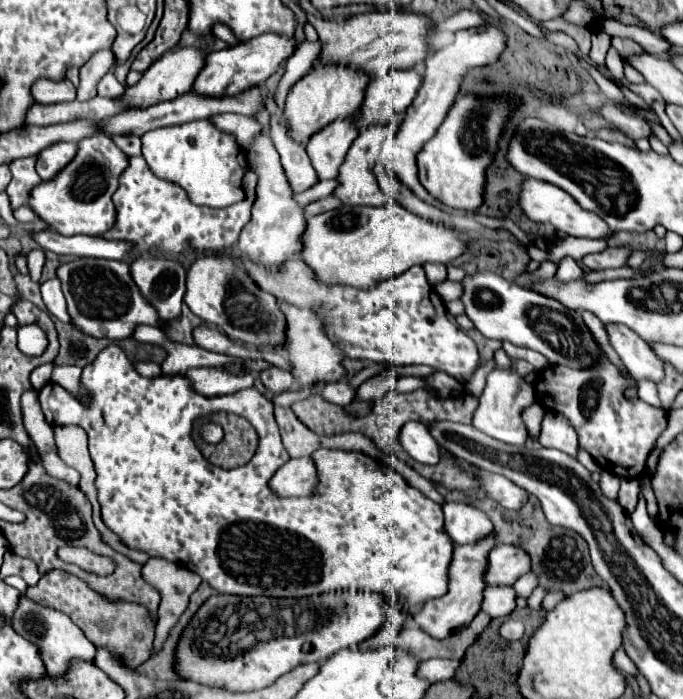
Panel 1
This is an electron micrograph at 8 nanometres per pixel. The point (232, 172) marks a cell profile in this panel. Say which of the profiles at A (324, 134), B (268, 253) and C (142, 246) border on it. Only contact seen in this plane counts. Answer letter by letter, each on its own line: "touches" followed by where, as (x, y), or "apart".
A: apart
B: touches (245, 156)
C: touches (184, 190)

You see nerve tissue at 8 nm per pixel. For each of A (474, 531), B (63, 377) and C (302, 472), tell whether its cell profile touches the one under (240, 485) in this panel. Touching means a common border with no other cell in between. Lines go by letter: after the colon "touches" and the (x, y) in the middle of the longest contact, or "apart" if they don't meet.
A: touches (444, 526)
B: touches (70, 391)
C: touches (294, 496)

